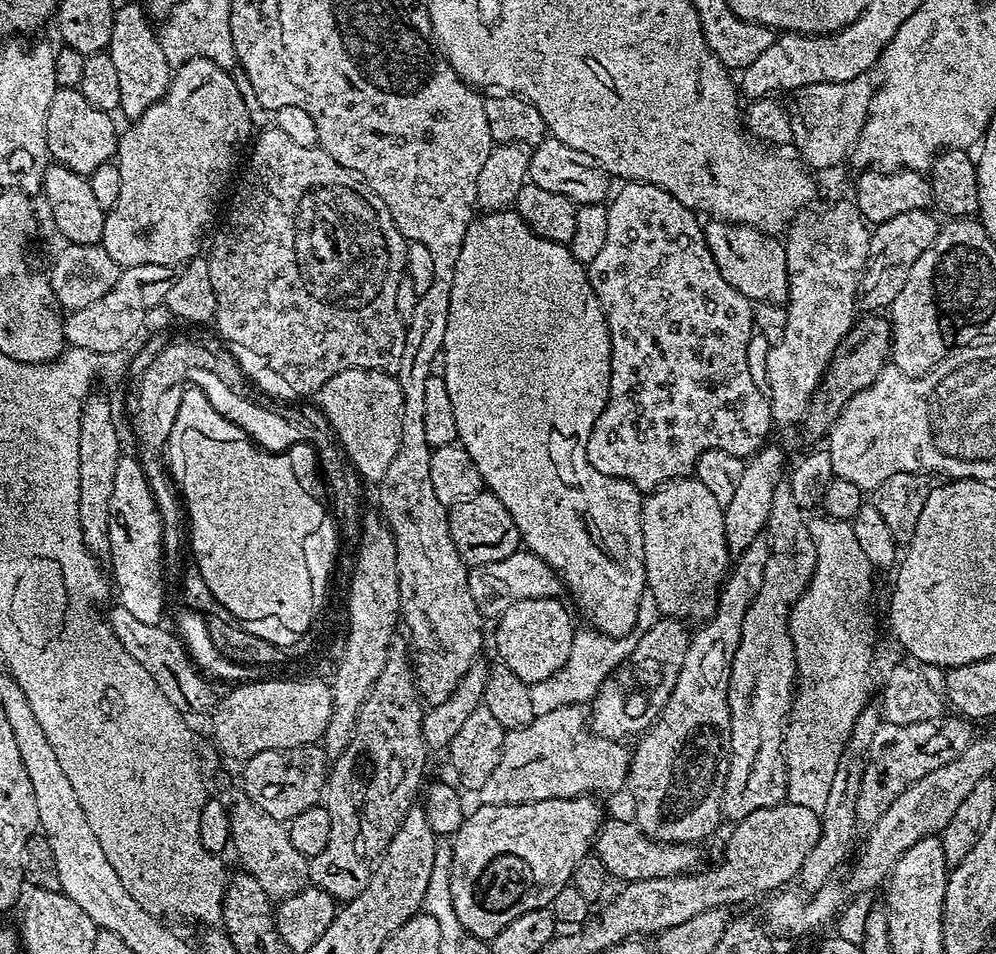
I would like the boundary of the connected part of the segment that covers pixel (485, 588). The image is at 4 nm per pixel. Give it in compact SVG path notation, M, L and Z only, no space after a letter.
M521 550L510 554L502 562L486 563L484 566L471 567L468 573L471 586L471 597L478 607L483 619L499 619L514 602L525 601L526 598L550 597L555 599L561 595L562 581L546 562L542 562L534 553Z

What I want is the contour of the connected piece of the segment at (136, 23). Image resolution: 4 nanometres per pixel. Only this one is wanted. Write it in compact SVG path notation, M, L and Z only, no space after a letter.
M121 3L116 9L114 34L106 51L118 66L118 82L122 85L119 111L129 118L143 115L148 108L158 103L168 93L172 85L174 66L166 58L166 50L160 45L160 32L154 25L147 7L140 4Z

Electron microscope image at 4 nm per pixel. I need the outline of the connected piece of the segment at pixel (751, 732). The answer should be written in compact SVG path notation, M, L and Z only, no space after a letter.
M781 482L774 490L766 536L770 541L766 574L762 590L758 590L756 595L760 620L755 620L758 614L755 607L746 612L746 618L742 622L742 638L738 642L738 652L734 654L728 682L730 746L722 812L727 819L729 816L732 822L739 822L742 818L746 818L746 814L754 814L754 810L766 810L773 808L775 804L783 804L788 794L788 767L784 764L783 750L784 725L792 710L792 698L798 683L796 651L788 629L788 613L792 611L796 599L812 582L812 576L816 572L816 547L812 541L812 532L808 529L805 513L798 506L798 502L794 502L787 483Z

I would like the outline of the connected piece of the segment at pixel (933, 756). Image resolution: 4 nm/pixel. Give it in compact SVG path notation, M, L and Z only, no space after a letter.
M948 714L932 721L914 722L913 725L892 725L881 722L870 742L868 757L864 759L862 784L858 790L857 821L871 826L886 814L890 802L909 788L918 778L926 778L934 770L954 762L974 739L973 725L956 714Z

